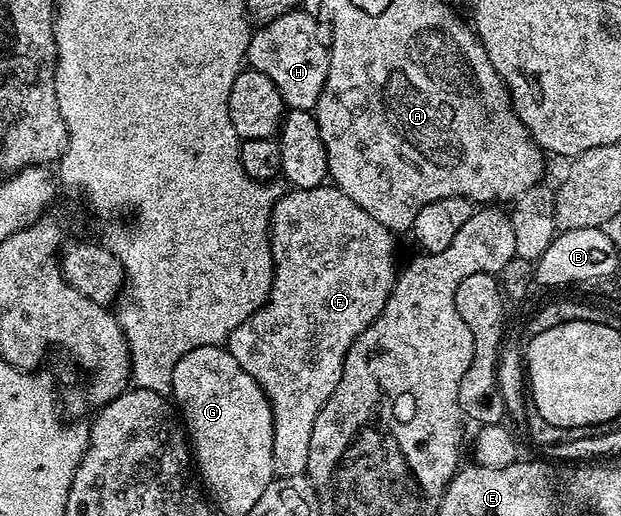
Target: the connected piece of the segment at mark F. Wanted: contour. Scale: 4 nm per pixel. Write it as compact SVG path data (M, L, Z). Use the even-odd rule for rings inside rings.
M333 184L311 190L291 189L283 193L270 214L270 247L274 256L270 299L231 332L228 349L270 400L274 416L272 458L277 477L306 474L308 444L312 444L316 416L336 392L352 344L378 319L398 277L400 266L394 263L394 238L380 220L368 216L356 200Z

